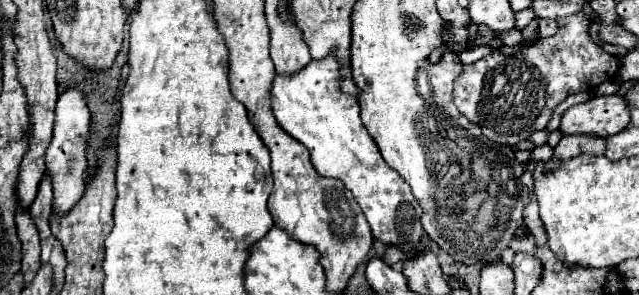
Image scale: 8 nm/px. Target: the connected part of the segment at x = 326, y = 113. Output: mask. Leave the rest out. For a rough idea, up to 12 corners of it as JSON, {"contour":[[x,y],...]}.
{"contour":[[334,55],[276,75],[274,115],[374,239],[412,253],[422,209],[384,163]]}

